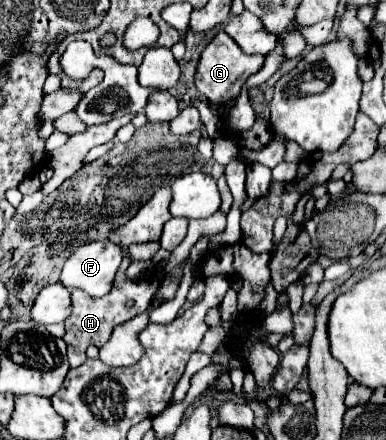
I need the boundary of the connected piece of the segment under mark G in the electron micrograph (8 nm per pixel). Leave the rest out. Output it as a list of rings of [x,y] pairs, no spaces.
[[[220,30],[208,42],[204,52],[200,54],[198,68],[196,68],[196,74],[194,74],[194,84],[208,98],[210,104],[228,104],[240,94],[248,76],[258,72],[262,68],[262,64],[264,64],[264,56],[260,56],[260,54],[250,56],[250,54],[242,52],[238,48],[238,44],[234,44],[234,40],[230,40],[230,36],[226,36],[226,32]]]

